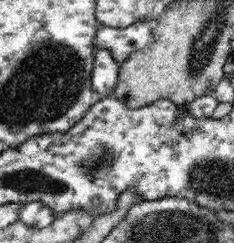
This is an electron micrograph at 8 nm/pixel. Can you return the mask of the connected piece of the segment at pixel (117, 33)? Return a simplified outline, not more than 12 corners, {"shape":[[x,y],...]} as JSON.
{"shape":[[154,23],[102,24],[95,51],[121,64],[151,41]]}

